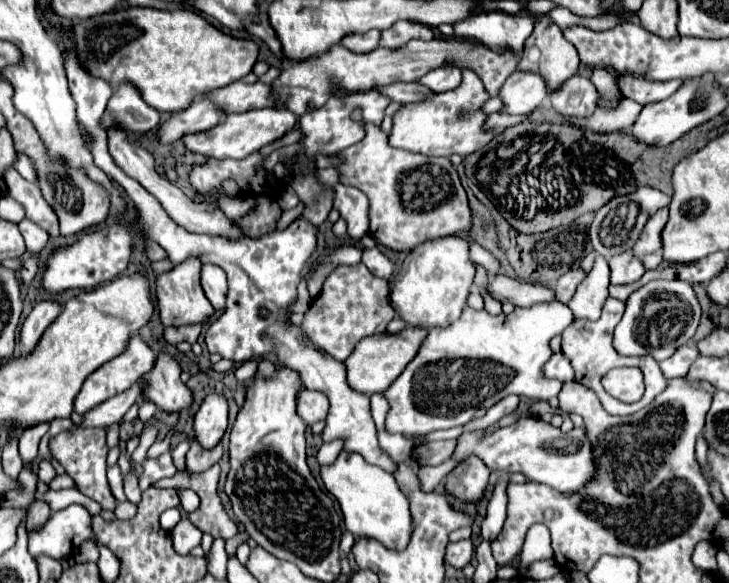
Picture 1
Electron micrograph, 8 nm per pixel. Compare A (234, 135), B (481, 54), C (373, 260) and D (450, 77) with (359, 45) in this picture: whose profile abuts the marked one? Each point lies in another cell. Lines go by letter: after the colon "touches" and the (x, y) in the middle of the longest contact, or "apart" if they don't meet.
A: apart
B: touches (357, 52)
C: apart
D: apart

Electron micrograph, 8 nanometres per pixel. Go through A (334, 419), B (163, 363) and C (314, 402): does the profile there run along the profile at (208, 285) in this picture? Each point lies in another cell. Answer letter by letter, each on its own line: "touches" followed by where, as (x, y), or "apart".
A: touches (227, 282)
B: apart
C: apart

